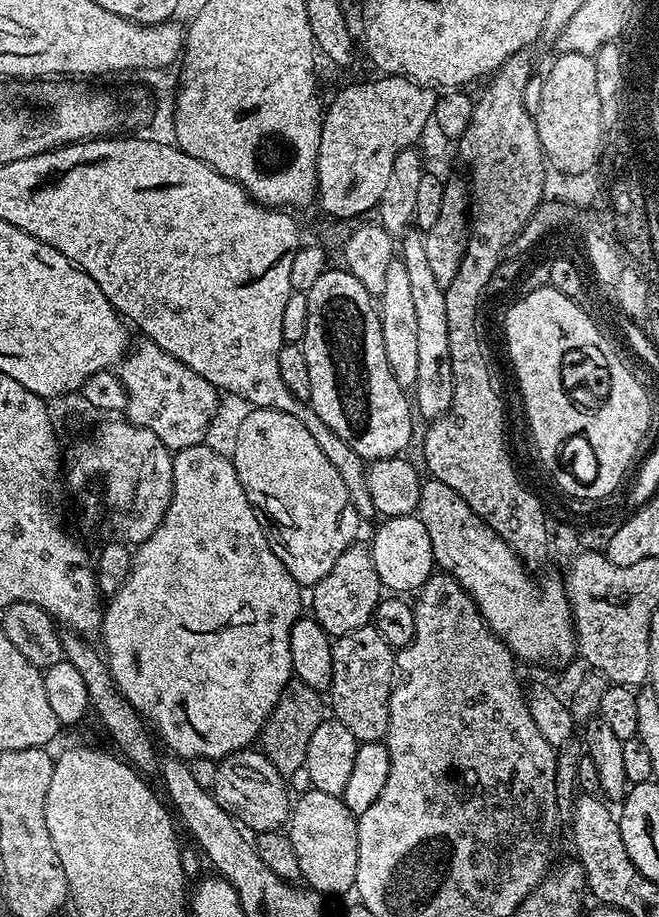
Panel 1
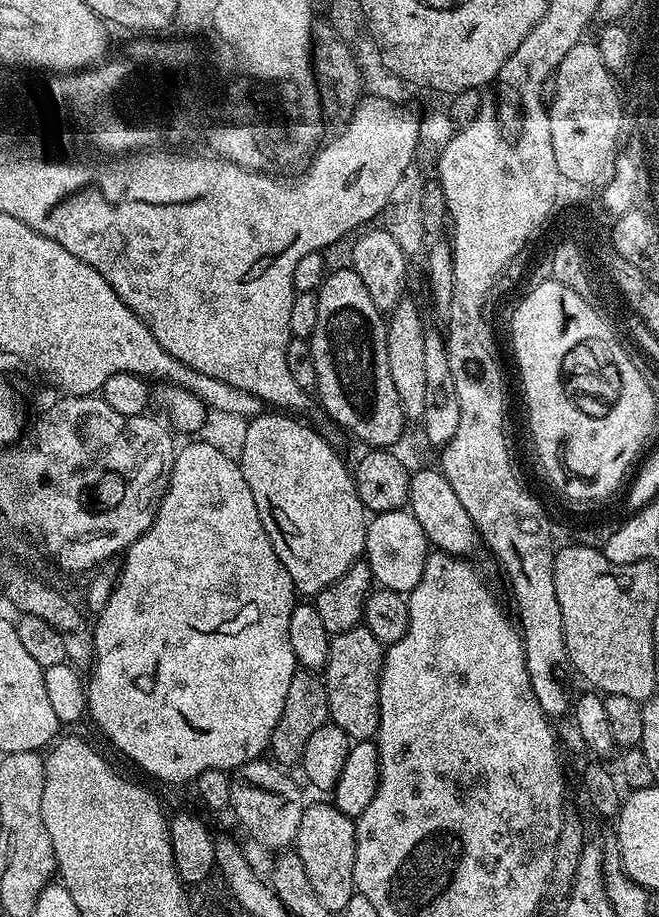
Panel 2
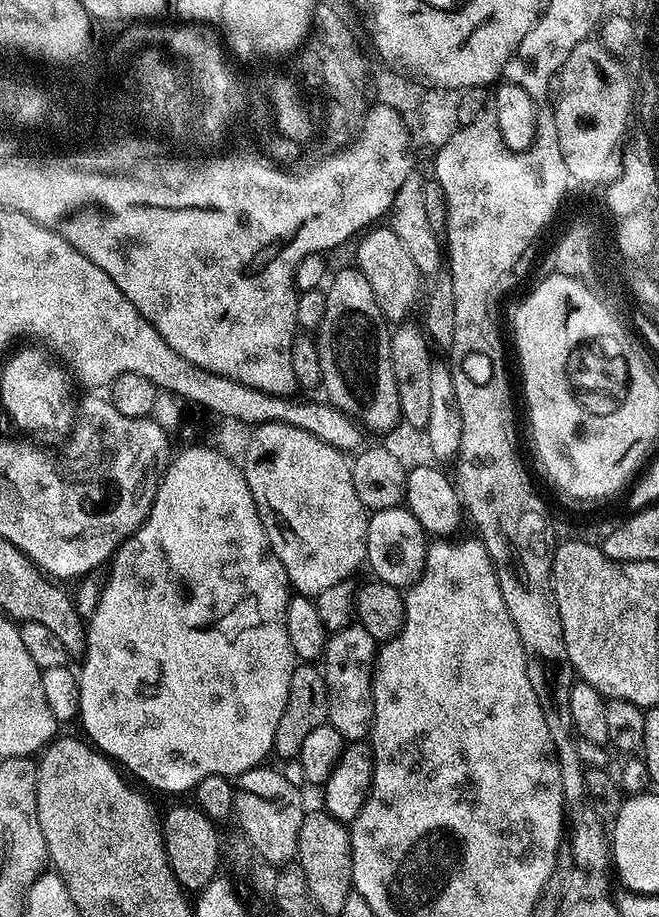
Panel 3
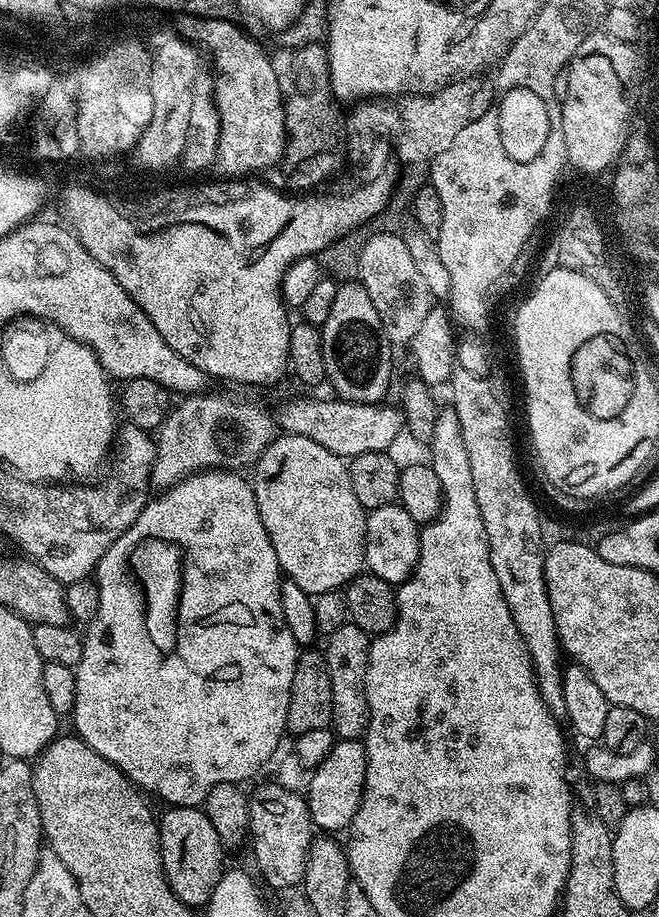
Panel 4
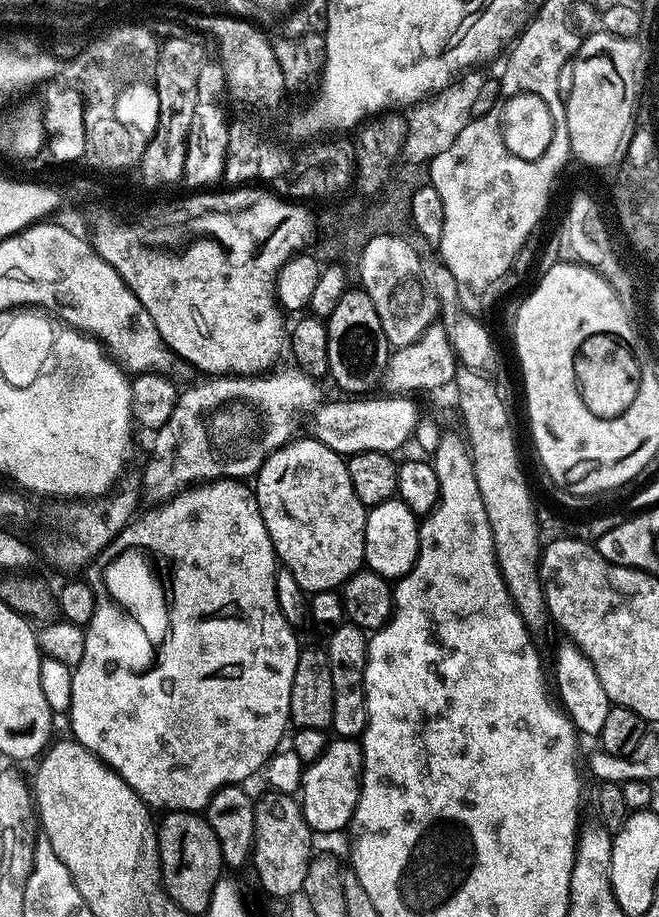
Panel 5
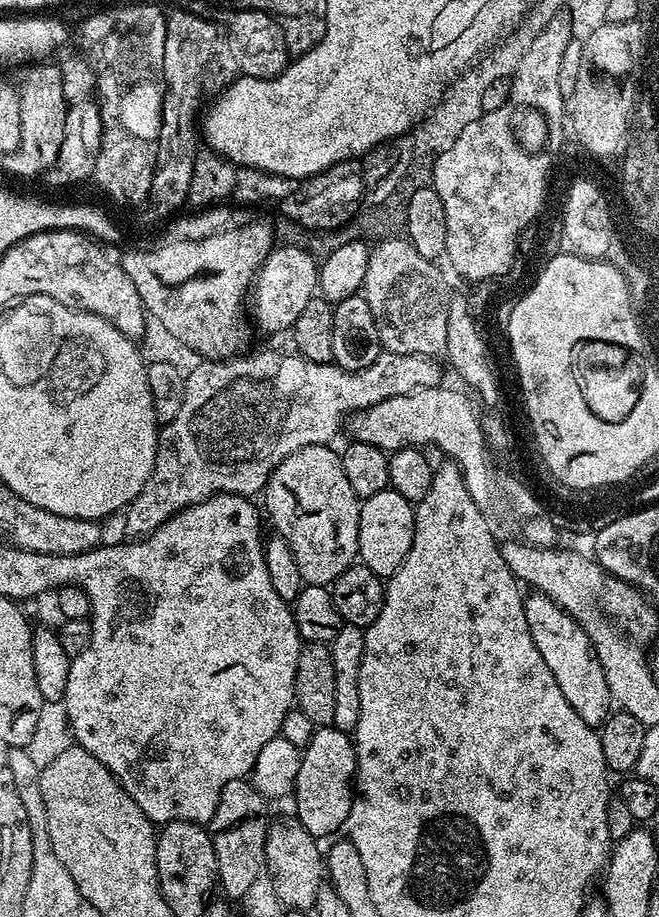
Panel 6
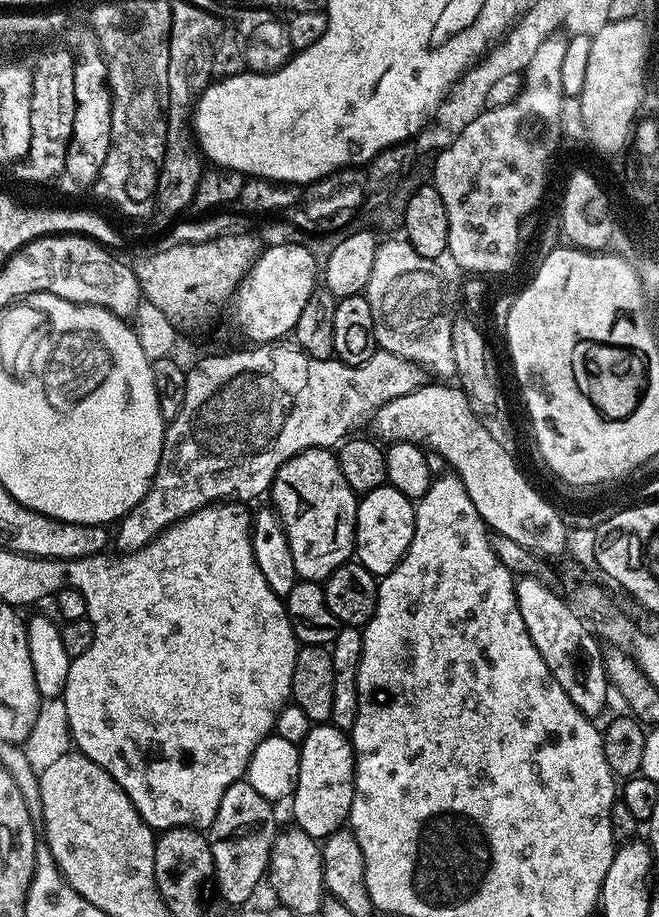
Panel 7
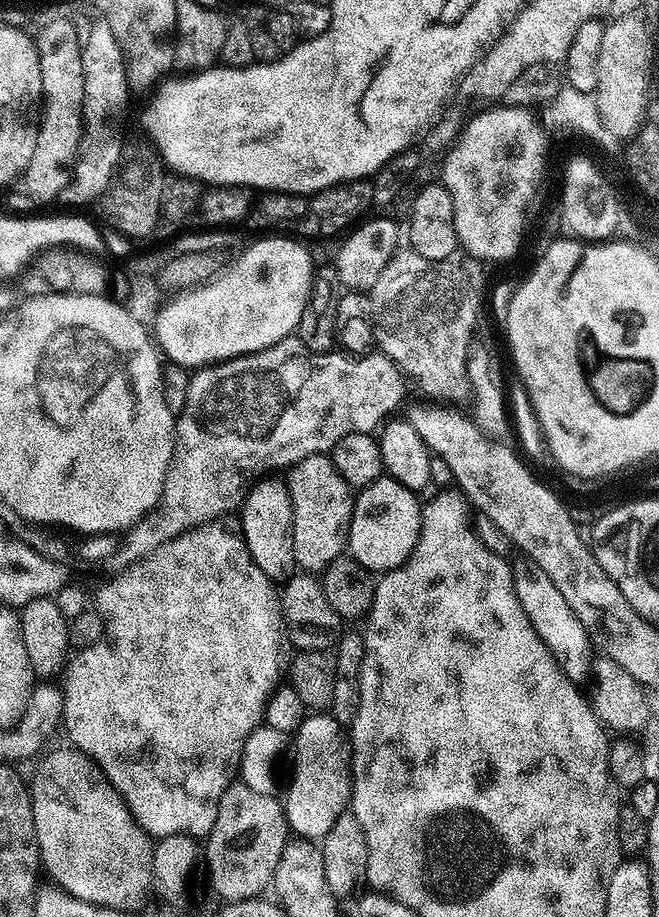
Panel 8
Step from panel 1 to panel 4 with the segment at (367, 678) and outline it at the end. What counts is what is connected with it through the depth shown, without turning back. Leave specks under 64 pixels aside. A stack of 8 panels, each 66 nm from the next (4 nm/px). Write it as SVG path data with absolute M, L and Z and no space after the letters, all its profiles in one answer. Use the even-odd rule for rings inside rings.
M354 623L343 624L328 637L328 645L322 648L324 661L330 674L332 695L331 729L339 739L359 740L368 730L368 695L366 694L366 670L370 637Z

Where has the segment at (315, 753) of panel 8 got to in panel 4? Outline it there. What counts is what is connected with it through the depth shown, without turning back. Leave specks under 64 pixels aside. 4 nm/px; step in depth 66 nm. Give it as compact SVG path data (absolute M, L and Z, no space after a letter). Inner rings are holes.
M337 739L332 745L330 754L322 758L317 768L311 769L306 789L306 803L313 825L319 831L320 828L324 831L321 833L336 834L332 832L340 831L343 833L351 825L354 814L358 814L362 802L367 761L363 739Z

